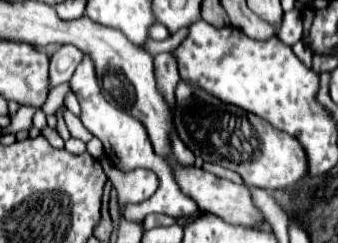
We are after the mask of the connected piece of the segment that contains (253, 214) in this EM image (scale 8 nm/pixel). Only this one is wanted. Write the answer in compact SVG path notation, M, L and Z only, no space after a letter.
M165 159L165 161L175 171L175 181L179 183L179 187L183 187L183 193L191 195L191 199L195 199L199 211L211 211L213 215L219 215L223 221L227 221L231 225L257 227L259 223L263 223L263 215L253 205L251 193L245 185L235 185L227 179L219 179L199 167L179 167L179 163L175 159Z

